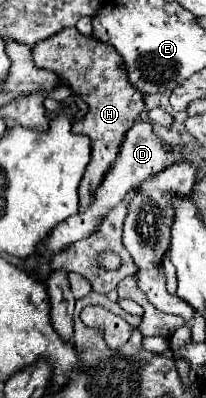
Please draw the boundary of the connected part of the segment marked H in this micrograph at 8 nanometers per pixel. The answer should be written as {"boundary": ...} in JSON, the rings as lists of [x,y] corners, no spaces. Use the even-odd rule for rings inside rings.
{"boundary":[[[77,28],[61,30],[59,34],[53,34],[51,38],[37,42],[33,46],[33,60],[37,68],[55,72],[63,80],[67,80],[75,94],[79,94],[83,102],[89,106],[89,112],[73,126],[75,132],[87,134],[91,138],[91,162],[83,176],[83,184],[79,186],[79,206],[83,210],[83,206],[87,206],[89,194],[95,190],[95,186],[99,186],[99,178],[103,178],[107,166],[111,166],[111,162],[115,160],[123,134],[145,110],[145,94],[131,86],[125,62],[113,46],[93,36],[83,36]]]}

